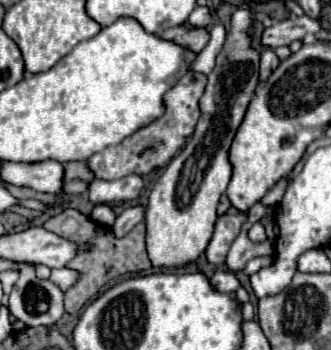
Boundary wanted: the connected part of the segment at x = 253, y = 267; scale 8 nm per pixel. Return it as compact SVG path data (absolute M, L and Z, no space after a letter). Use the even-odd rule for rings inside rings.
M262 256L253 258L247 263L243 272L246 275L250 276L258 272L260 269L269 266L272 263L272 261L273 261L272 256Z

